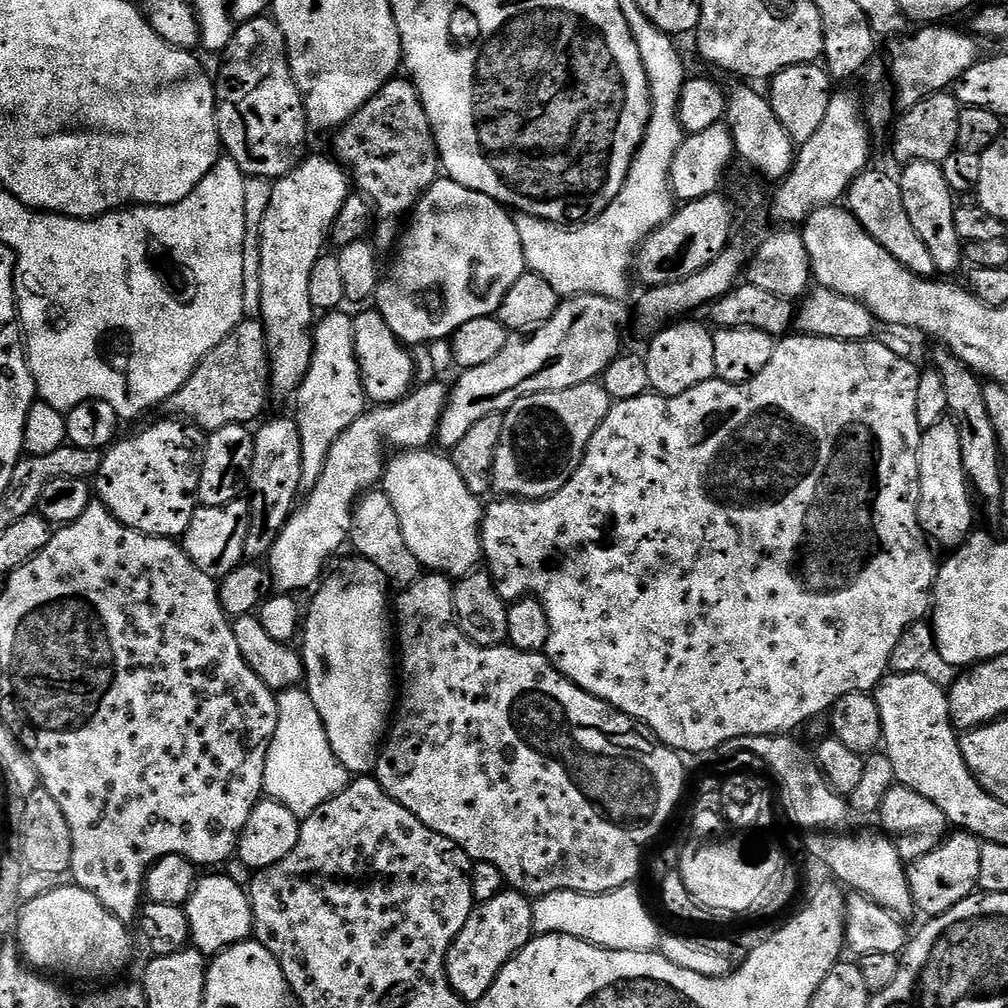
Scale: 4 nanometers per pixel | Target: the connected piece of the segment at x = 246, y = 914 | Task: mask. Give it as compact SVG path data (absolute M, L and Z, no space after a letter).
M201 875L188 900L186 911L191 943L205 954L215 954L235 944L243 944L253 935L251 899L247 891L243 887L239 888L228 876Z

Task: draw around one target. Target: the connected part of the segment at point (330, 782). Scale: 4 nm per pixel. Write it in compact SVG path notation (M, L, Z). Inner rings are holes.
M303 687L286 689L277 695L276 701L278 730L274 730L274 738L266 754L264 796L282 802L290 814L303 822L307 816L314 814L314 810L318 810L318 806L330 802L330 798L350 783L350 774L342 762L338 762L330 746L330 738L326 738L322 714L318 714L318 706L314 706L310 694Z

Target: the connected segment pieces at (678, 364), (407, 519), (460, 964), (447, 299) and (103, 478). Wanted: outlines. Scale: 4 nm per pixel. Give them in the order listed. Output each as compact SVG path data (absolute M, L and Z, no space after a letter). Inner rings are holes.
M673 322L651 337L652 345L646 351L646 370L650 370L653 393L677 396L716 375L712 332L700 324L684 323L688 322Z
M404 450L387 461L382 481L382 491L394 502L394 511L398 513L398 522L402 522L402 534L406 537L406 546L410 546L410 554L418 558L418 562L429 573L443 574L449 578L467 576L481 563L480 522L482 519L481 501L470 490L466 490L466 482L454 470L451 459L439 451Z
M505 890L498 898L482 902L473 907L466 926L454 938L446 958L446 974L450 986L469 1006L475 1006L484 998L486 990L494 986L494 978L500 976L502 966L514 959L531 941L534 935L532 927L533 901L515 890Z
M437 178L416 203L411 220L408 233L405 236L403 233L395 249L396 261L392 269L389 272L387 269L376 288L374 308L382 314L386 326L394 330L405 346L428 346L433 342L447 341L458 326L466 326L466 322L474 318L496 316L502 298L506 298L506 290L510 290L510 286L514 286L526 271L522 238L518 238L513 213L478 190L470 190L447 178Z
M163 418L157 424L141 430L137 436L117 439L104 452L104 461L94 477L94 488L98 493L99 503L106 505L116 519L127 528L147 536L183 537L190 526L192 515L196 513L198 501L198 478L200 477L200 459L204 457L205 433L196 425L179 418Z

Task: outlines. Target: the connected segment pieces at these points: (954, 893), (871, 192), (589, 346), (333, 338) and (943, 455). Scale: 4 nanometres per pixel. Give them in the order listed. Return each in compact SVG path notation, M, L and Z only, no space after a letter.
M956 830L945 835L940 845L934 850L930 850L930 854L922 854L922 858L911 861L907 865L908 885L910 894L916 903L917 913L925 912L925 917L928 918L941 916L946 914L946 910L954 910L954 906L958 906L958 902L962 902L967 896L971 896L977 891L978 854L981 843L982 841L977 836Z
M865 170L852 179L852 184L846 193L848 211L864 227L866 234L870 234L870 238L874 238L874 242L878 242L882 250L894 254L894 258L898 258L898 262L902 262L906 270L919 276L935 277L937 270L934 266L934 258L931 257L930 250L922 246L922 238L918 238L914 225L906 215L906 206L902 206L899 179L895 175L887 176L884 172L872 171Z
M569 296L561 299L558 310L545 324L540 325L531 334L516 334L506 342L506 350L493 358L491 362L485 362L482 366L463 369L459 373L456 385L451 385L448 394L448 405L444 407L444 413L440 419L440 425L436 431L436 440L439 447L450 450L458 446L458 442L470 431L470 426L481 418L490 414L507 412L514 402L526 398L530 394L542 394L543 392L557 392L566 390L570 386L578 386L595 381L603 373L604 367L621 355L620 343L624 340L624 327L630 324L630 308L624 300L615 300L605 296Z
M333 310L325 313L313 327L311 364L308 367L306 378L294 393L294 401L296 400L294 419L298 426L298 434L302 434L302 482L300 487L304 490L313 488L318 482L318 478L322 474L322 466L326 466L330 446L334 446L334 442L338 442L342 430L349 428L366 411L362 374L358 370L354 354L352 316L343 312L342 310Z
M945 418L921 431L918 446L918 478L920 500L916 503L916 517L920 523L920 531L933 545L941 544L942 547L948 548L947 550L959 548L974 531L974 496L970 491L968 475L962 466L962 441L958 438L958 426L951 418Z

